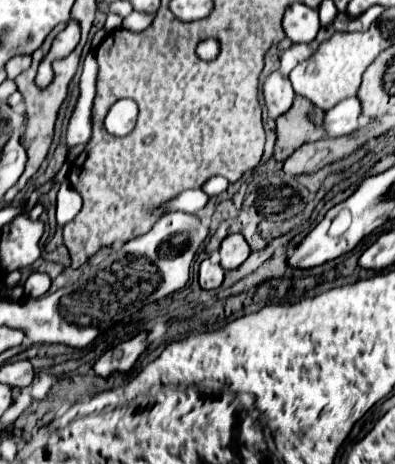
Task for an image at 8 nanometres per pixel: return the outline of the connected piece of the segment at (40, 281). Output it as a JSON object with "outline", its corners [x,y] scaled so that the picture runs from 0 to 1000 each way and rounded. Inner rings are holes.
{"outline":[[[78,588],[73,601],[58,610],[58,631],[63,640],[104,640],[119,631],[129,614],[129,601],[114,593],[114,588]]]}

